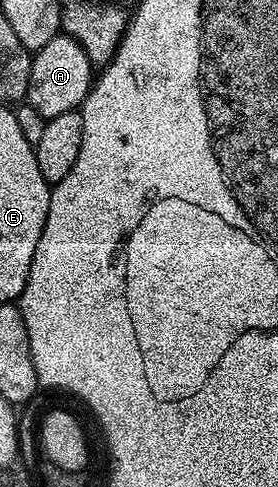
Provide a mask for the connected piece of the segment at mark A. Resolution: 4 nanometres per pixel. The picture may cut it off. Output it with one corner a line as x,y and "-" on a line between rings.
60,35
49,39
45,47
34,50
25,101
45,118
73,113
82,106
83,100
91,91
92,84
93,66
89,55
79,41

